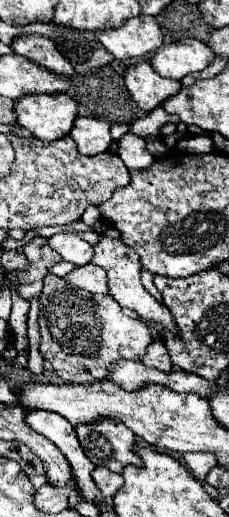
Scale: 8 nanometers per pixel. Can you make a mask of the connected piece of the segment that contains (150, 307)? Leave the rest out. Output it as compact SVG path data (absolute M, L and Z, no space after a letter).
M102 236L102 240L94 246L94 258L92 264L98 264L100 268L104 268L108 272L108 282L110 282L110 296L120 304L126 306L130 310L134 310L138 314L138 318L142 322L150 322L156 326L158 330L158 338L162 340L162 332L170 330L170 332L178 332L176 322L172 320L170 310L166 310L164 304L160 304L152 294L148 294L140 282L140 258L136 256L136 252L132 248L128 248L120 238L108 238Z

